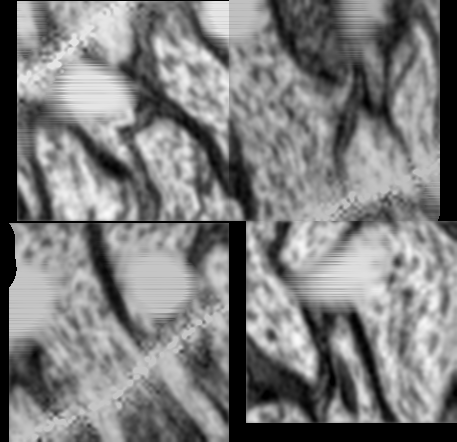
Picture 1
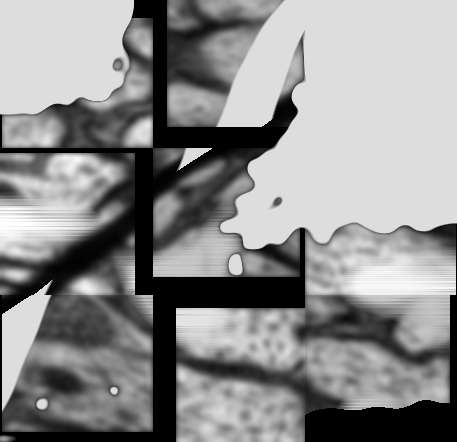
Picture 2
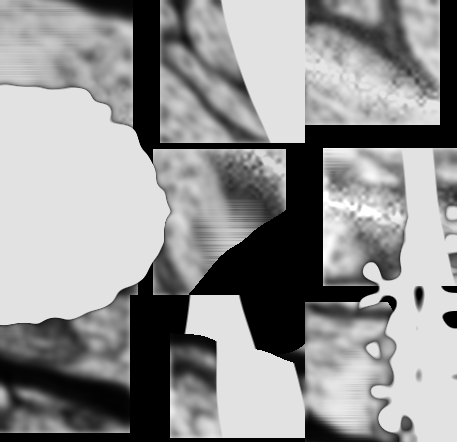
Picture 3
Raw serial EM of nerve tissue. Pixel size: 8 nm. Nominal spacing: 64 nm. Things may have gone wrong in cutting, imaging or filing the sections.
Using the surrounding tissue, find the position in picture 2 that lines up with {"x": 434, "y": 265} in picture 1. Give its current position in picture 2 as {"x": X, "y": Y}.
{"x": 382, "y": 244}

